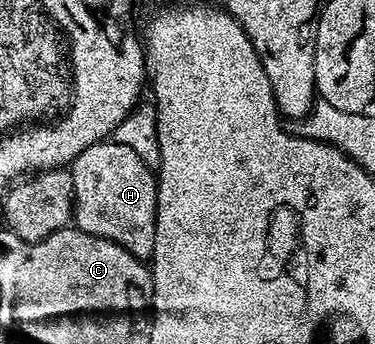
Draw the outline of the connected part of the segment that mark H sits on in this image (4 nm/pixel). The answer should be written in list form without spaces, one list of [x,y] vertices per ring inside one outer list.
[[[114,142],[81,150],[69,171],[75,187],[74,227],[125,246],[138,260],[150,258],[155,241],[156,173],[137,158],[132,148]]]

